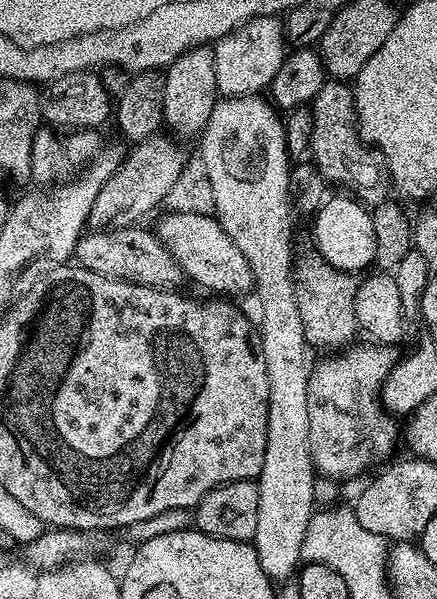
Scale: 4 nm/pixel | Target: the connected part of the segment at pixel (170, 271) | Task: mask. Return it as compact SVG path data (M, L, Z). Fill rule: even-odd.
M143 226L88 231L79 237L74 259L89 271L107 276L111 280L128 280L150 288L171 290L178 285L175 284L178 280L184 279L173 254L169 254L169 250L154 231L146 232Z

